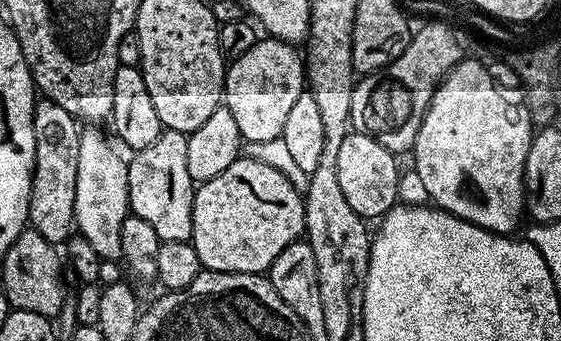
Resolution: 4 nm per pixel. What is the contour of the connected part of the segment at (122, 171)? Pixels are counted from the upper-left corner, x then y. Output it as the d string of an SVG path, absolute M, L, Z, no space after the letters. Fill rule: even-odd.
M88 126L80 134L73 223L101 259L119 261L122 258L122 222L130 214L128 160L120 157L121 149L110 136L108 141L107 134L100 131L104 130Z

